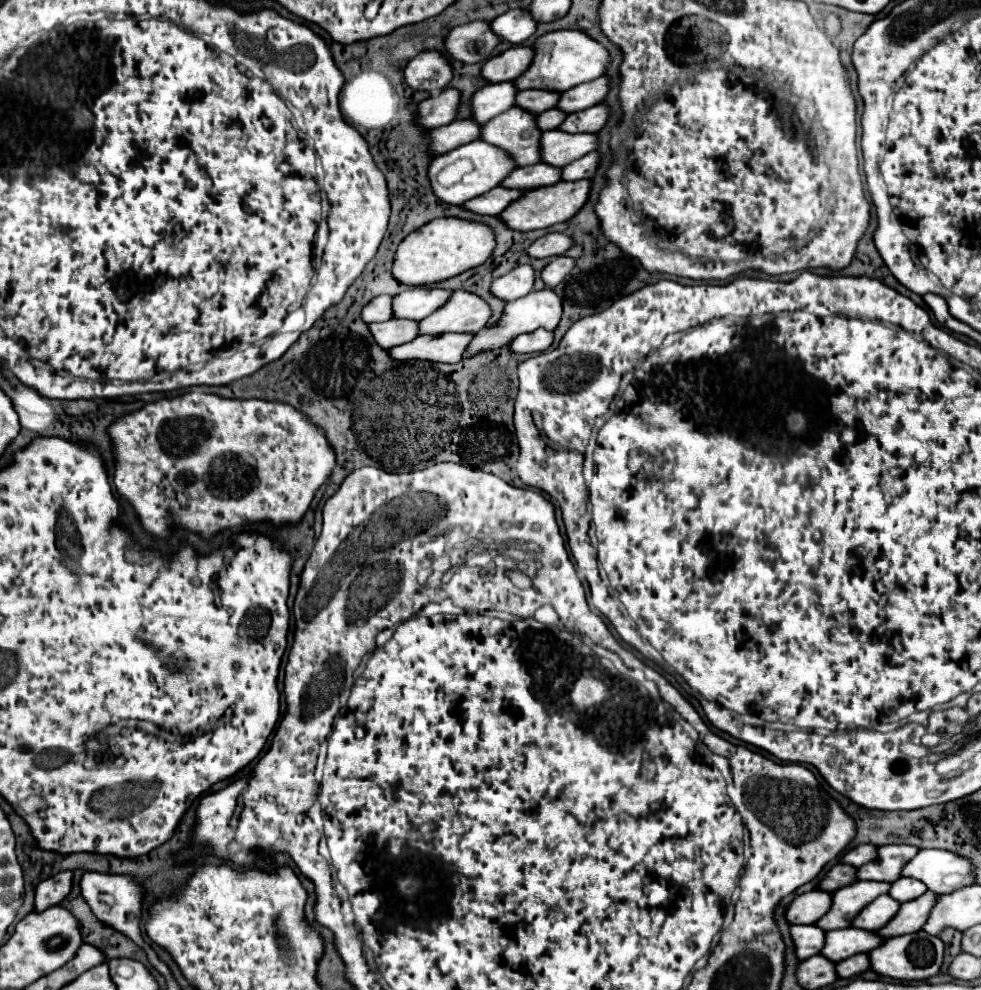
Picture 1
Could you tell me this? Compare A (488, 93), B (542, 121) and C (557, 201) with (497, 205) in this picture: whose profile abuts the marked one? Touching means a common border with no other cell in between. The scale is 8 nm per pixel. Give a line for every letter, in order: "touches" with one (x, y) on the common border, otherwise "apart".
A: apart
B: apart
C: touches (510, 203)

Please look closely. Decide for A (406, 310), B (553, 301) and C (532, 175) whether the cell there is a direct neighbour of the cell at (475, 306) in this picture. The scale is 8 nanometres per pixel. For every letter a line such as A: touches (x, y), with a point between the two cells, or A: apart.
A: touches (437, 308)
B: touches (480, 329)
C: apart

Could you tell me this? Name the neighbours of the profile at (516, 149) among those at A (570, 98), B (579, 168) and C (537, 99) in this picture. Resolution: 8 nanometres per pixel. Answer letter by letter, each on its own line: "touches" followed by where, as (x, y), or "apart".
A: apart
B: apart
C: touches (524, 109)

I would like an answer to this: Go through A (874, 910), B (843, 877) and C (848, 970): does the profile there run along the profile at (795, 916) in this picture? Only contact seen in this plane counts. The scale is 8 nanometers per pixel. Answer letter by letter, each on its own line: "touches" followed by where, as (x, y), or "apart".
A: apart
B: touches (823, 890)
C: apart

